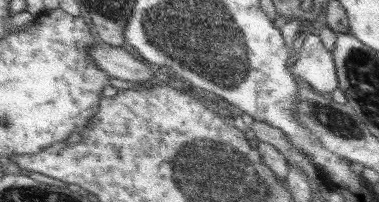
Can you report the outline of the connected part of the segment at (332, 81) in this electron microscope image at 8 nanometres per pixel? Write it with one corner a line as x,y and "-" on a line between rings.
309,29
303,41
301,53
290,63
290,72
302,77
318,93
334,92
339,88
339,80
333,54
323,47
317,31

